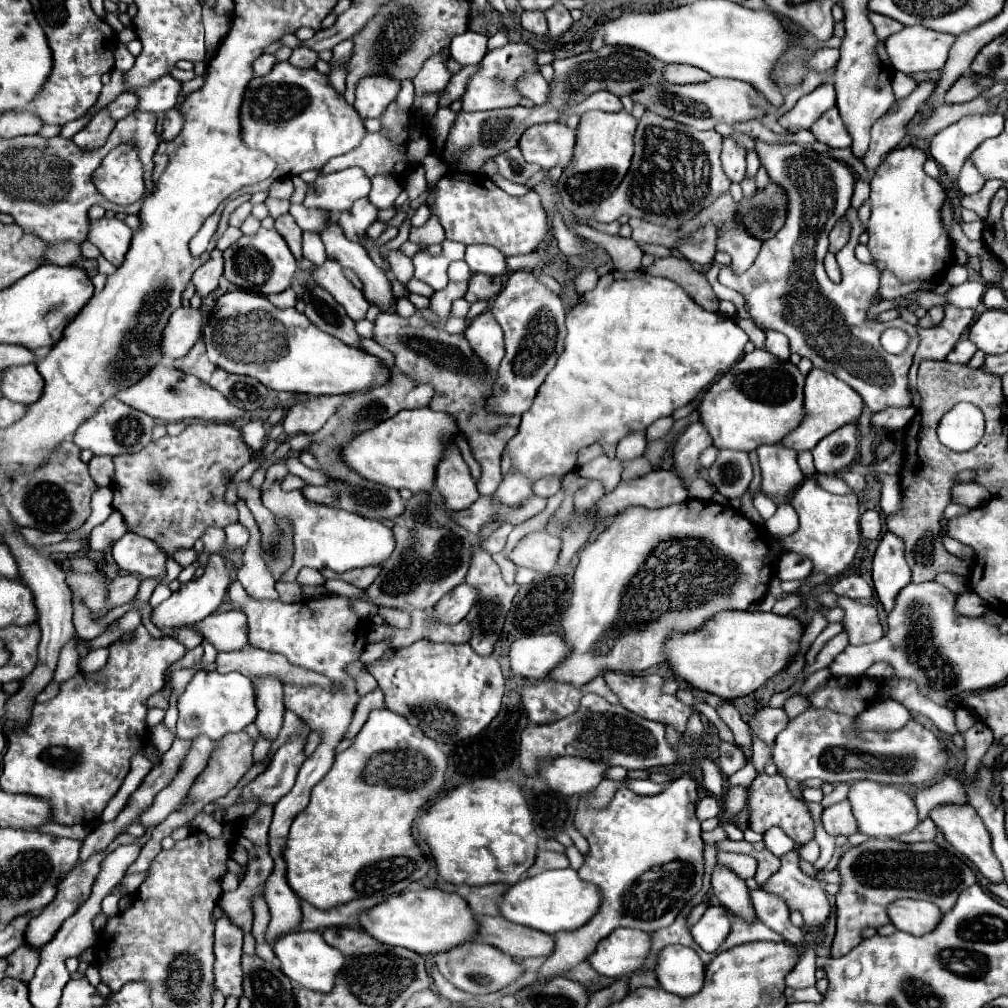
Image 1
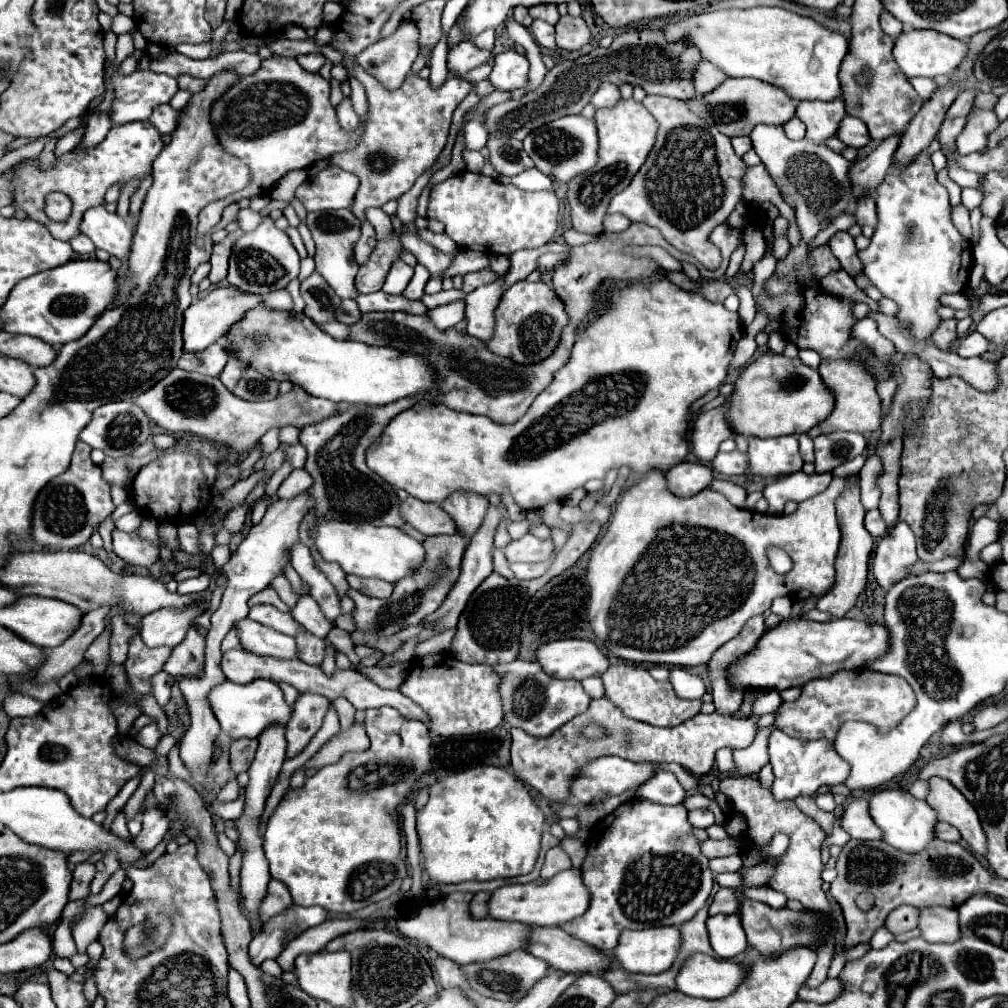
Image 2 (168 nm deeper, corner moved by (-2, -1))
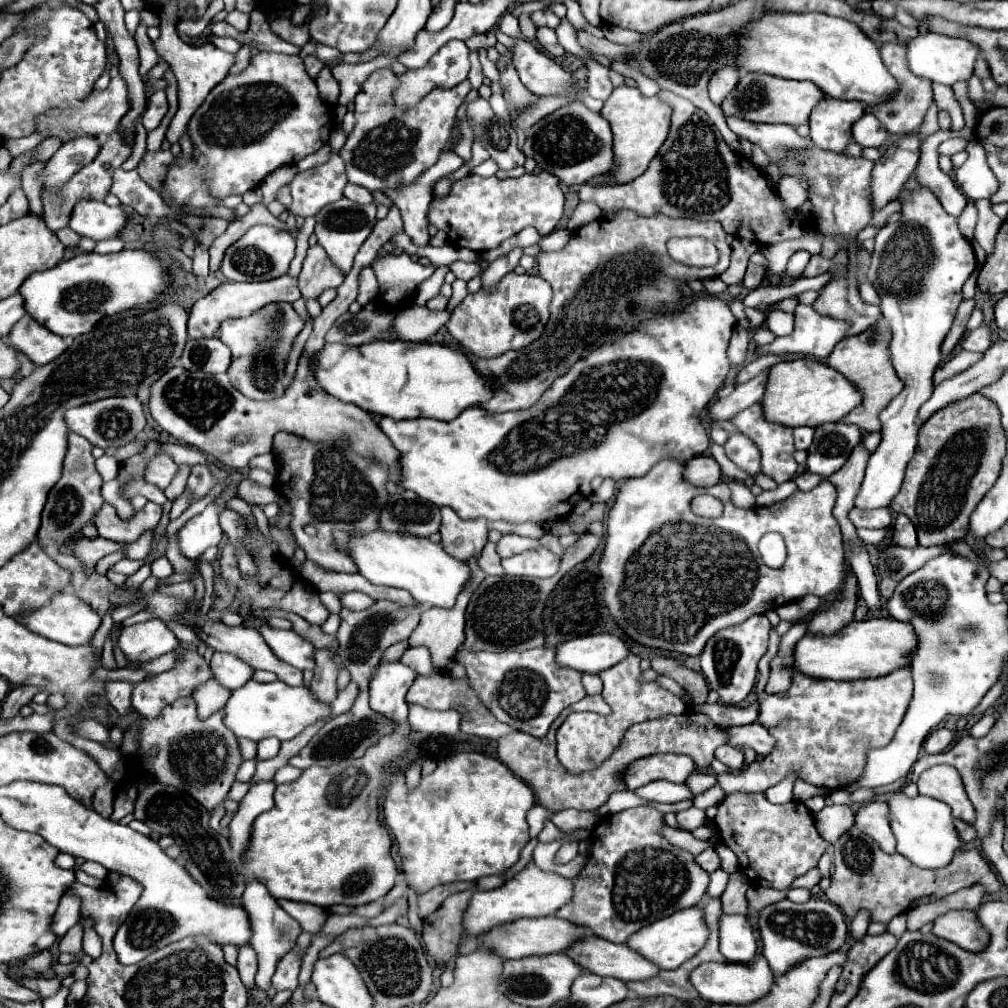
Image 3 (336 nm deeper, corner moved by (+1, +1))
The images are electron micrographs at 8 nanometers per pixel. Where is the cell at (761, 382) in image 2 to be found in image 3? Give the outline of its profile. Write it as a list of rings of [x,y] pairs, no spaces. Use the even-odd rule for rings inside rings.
[[[801,358],[791,362],[781,362],[771,368],[767,392],[761,400],[765,418],[769,422],[779,422],[783,426],[821,426],[825,422],[839,422],[845,414],[849,414],[853,408],[857,408],[863,400],[863,394],[849,382],[845,376],[831,366]]]

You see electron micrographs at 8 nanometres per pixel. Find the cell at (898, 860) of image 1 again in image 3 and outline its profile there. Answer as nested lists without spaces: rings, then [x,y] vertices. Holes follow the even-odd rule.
[[[851,826],[839,840],[833,842],[833,884],[825,892],[827,898],[839,906],[849,918],[855,916],[857,910],[865,908],[871,912],[873,922],[889,922],[893,916],[907,912],[915,908],[917,904],[931,902],[935,898],[943,898],[947,894],[953,894],[961,888],[983,884],[987,892],[1001,890],[999,878],[989,866],[989,862],[977,852],[977,850],[959,850],[949,866],[937,868],[937,870],[925,870],[919,866],[913,866],[905,856],[901,854],[885,854],[873,838],[865,836],[865,832]]]

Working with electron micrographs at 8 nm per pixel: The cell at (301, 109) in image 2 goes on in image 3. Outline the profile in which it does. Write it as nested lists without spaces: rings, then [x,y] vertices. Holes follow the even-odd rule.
[[[259,52],[249,60],[249,66],[241,74],[229,74],[207,94],[205,102],[197,108],[189,122],[189,138],[195,148],[195,162],[205,170],[209,194],[223,198],[229,194],[245,194],[269,172],[285,164],[297,164],[301,158],[317,152],[333,130],[331,120],[329,108],[319,98],[317,86],[305,72],[299,56]]]

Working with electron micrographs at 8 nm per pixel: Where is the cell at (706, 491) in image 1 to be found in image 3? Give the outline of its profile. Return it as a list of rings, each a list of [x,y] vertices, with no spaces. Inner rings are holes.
[[[729,482],[731,488],[731,502],[739,508],[753,508],[755,506],[755,496],[743,482]]]

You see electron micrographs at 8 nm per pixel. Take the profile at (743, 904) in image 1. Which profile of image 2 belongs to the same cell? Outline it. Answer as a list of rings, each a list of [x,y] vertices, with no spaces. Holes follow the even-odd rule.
[[[742,898],[738,914],[742,918],[742,924],[744,924],[744,930],[748,936],[748,944],[752,948],[756,948],[760,954],[778,954],[782,950],[796,948],[796,946],[812,946],[812,944],[818,944],[826,936],[824,920],[820,916],[814,916],[808,910],[804,910],[804,912],[794,912],[788,908],[774,910],[768,904],[762,904],[762,902],[756,902],[750,898]]]

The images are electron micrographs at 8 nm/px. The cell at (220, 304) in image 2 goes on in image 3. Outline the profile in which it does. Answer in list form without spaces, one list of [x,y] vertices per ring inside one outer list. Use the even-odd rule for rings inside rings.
[[[285,274],[281,278],[273,278],[269,282],[225,282],[215,288],[209,296],[197,300],[189,312],[189,336],[191,338],[211,338],[215,330],[221,326],[225,318],[249,316],[269,302],[295,302],[301,298],[297,278]]]

